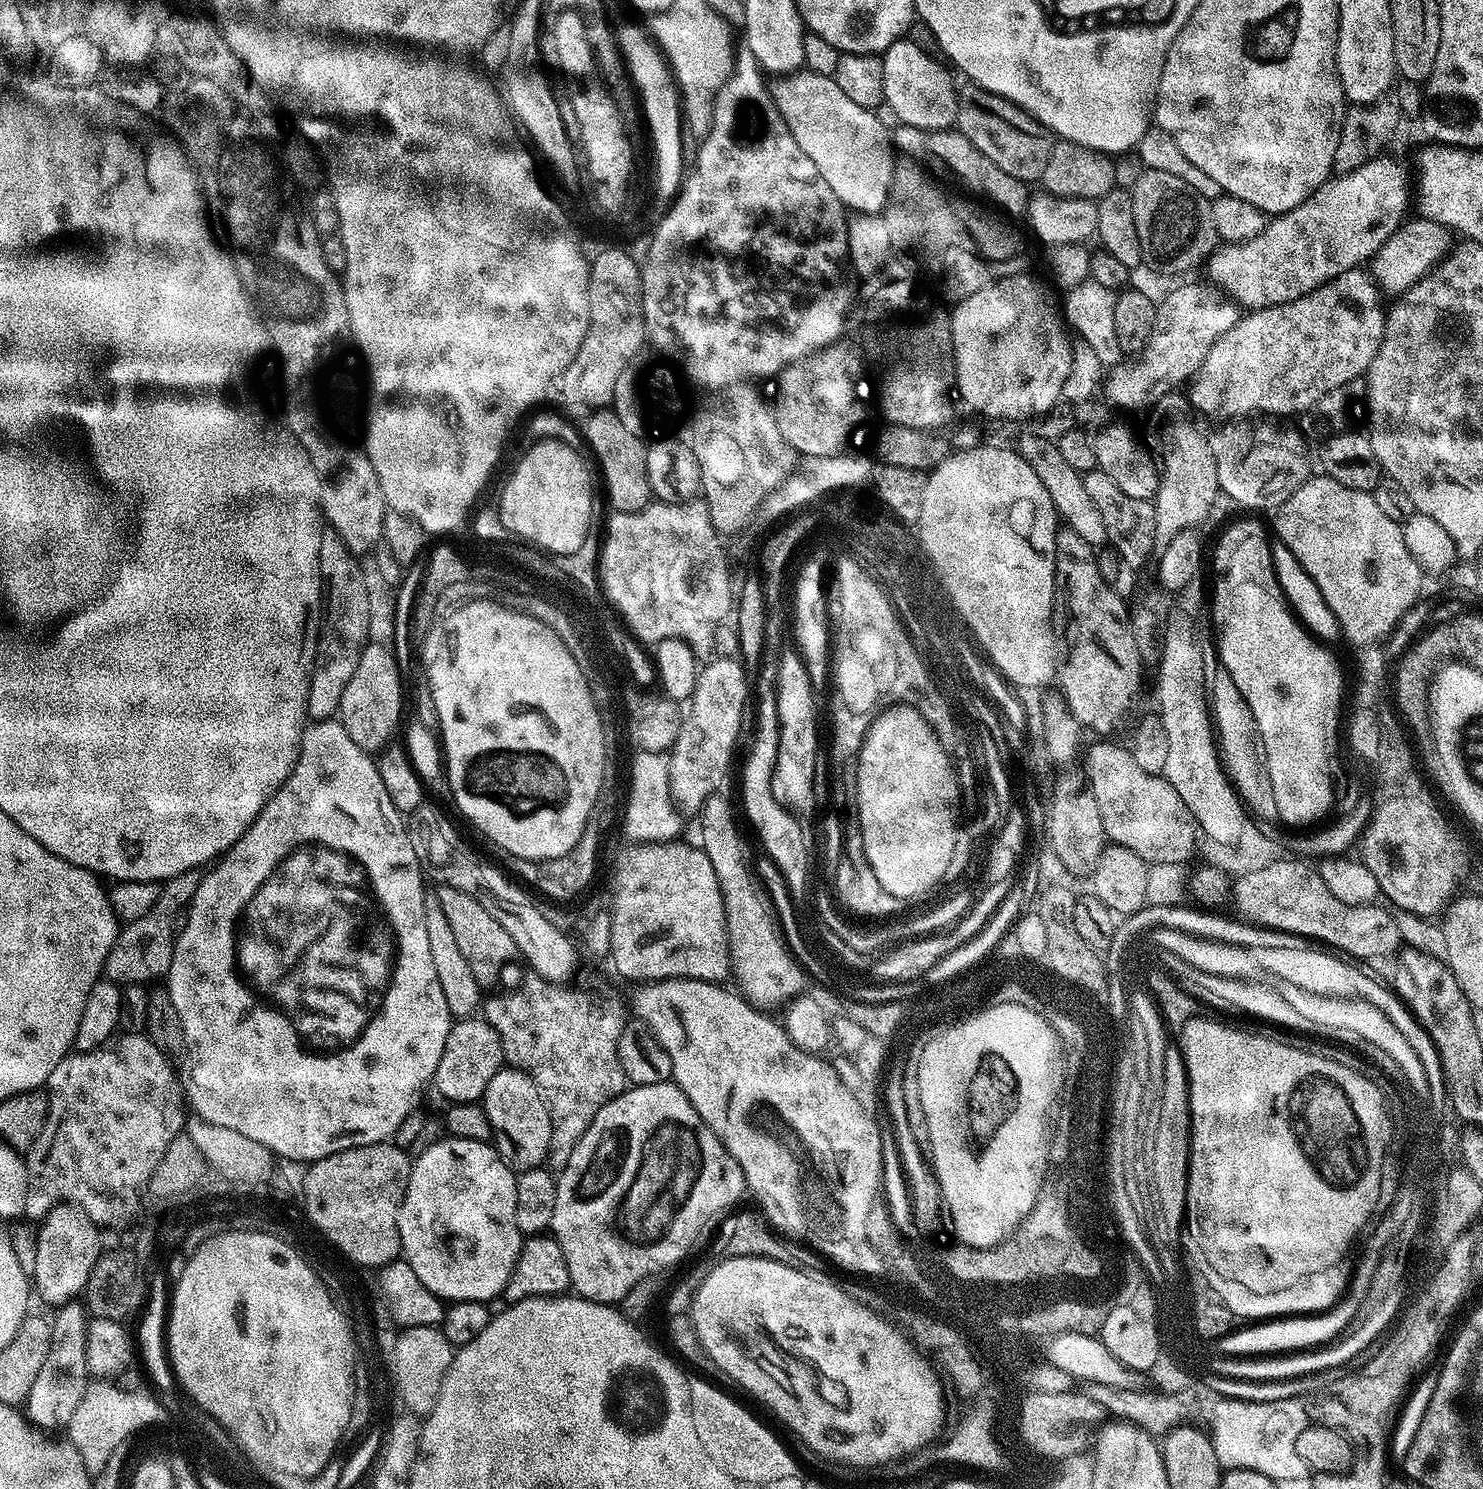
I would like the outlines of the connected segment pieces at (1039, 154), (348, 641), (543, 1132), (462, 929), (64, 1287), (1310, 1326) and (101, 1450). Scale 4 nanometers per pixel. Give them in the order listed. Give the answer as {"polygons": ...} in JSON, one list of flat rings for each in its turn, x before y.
{"polygons":[[[961,87,958,92,958,114,955,122,958,131,974,147,982,150,982,154,986,154,986,158,990,158,990,162,994,162,998,170,1006,170,1010,178,1025,182,1039,181,1042,170,1046,170,1046,161,1050,159,1050,150,1054,143,1052,133,1014,102,987,92,985,88,967,87]],[[325,530,322,546,318,546,318,570,322,593,320,634,316,637,316,661,312,663,312,681,308,687,308,720,333,719,340,711,342,693,350,683,364,645,369,643,368,619,370,602,367,598,365,569,338,533]],[[511,1066,500,1069,482,1097,486,1118,490,1118,494,1147,513,1169,539,1168,548,1159,552,1141,552,1112,536,1081,527,1071]],[[443,886,437,887,435,893,442,906,442,911,450,921,454,938,458,941,462,955,466,957,467,965,474,972,474,978,481,986,488,986,496,979,497,983,505,971,503,968,511,962,512,956,517,955,510,934,506,934,506,930,502,930,502,926,498,926,498,922,494,922,494,918,490,918,490,914,486,914,486,910,482,910,482,906,478,906,478,902,474,902,474,898,470,898,470,894,462,894,462,890]],[[57,1203,56,1208,44,1217,36,1232,38,1256,30,1280,46,1303,51,1306,67,1304,83,1293,90,1270,94,1270,94,1262,102,1251,100,1232,86,1210,76,1204]],[[1337,1301,1332,1307,1317,1314,1294,1314,1275,1317,1268,1322,1257,1322,1231,1331,1228,1337,1217,1339,1217,1347,1227,1348,1227,1353,1240,1356,1281,1355,1285,1352,1307,1351,1337,1339,1353,1321,1353,1316,1344,1316,1344,1304]],[[104,1378,93,1379,85,1387,78,1402,78,1410,74,1410,70,1422,66,1425,66,1436,78,1450,78,1454,82,1454,82,1462,89,1473,105,1465,105,1459,109,1456,112,1446,124,1436,124,1433,136,1428,136,1425,144,1424,144,1421,157,1417,157,1397,152,1394,147,1396,146,1393,144,1390,127,1392]]]}

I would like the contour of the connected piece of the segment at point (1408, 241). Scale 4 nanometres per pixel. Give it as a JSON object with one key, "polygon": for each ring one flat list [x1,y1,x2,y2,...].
{"polygon":[[1423,218,1409,219,1386,240,1370,261,1370,275,1385,293,1393,298,1413,288,1454,248,1453,233,1446,226]]}

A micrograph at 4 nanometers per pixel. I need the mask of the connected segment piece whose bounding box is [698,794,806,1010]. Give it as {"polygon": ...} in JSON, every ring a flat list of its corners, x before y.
{"polygon":[[713,794,704,803,704,811,699,813,699,847,704,849,718,882,724,899,724,913,728,927,728,953,732,955,731,975,736,976,735,987,741,996,757,1010,779,1009,788,1001,801,995,805,973,797,959,789,951,789,945,782,935,781,926,774,915,770,896,764,893,762,885,752,873,752,864,748,861,748,848,744,845,744,836,732,817,732,804,721,794]]}

